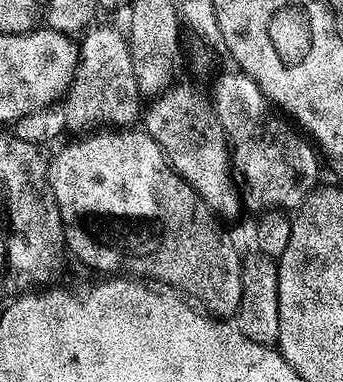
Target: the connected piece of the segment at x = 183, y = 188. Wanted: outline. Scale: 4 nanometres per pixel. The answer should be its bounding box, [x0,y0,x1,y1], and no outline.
[48,126,242,317]

